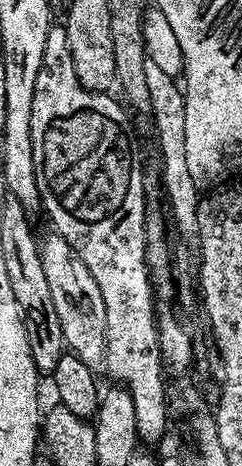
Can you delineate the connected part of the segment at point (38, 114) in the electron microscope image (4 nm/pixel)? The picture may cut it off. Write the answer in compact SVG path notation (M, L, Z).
M51 26L44 41L44 53L42 54L42 68L36 77L36 89L32 97L32 125L30 126L30 140L32 141L32 161L34 162L34 172L36 173L36 185L38 186L38 197L41 210L46 210L46 215L50 218L53 230L88 265L88 273L92 273L96 286L100 288L100 294L104 297L104 321L106 322L106 361L104 364L105 374L110 374L114 378L115 384L125 387L127 393L132 397L132 406L136 408L136 433L143 444L158 443L166 435L166 385L162 381L164 368L162 365L162 354L158 345L158 327L156 324L156 293L150 281L150 272L146 268L146 209L148 200L146 193L142 189L142 179L134 172L134 147L130 144L130 139L126 136L126 115L128 111L117 98L113 99L113 94L105 91L89 91L80 85L76 77L76 69L72 69L72 53L68 53L68 37L65 26Z

